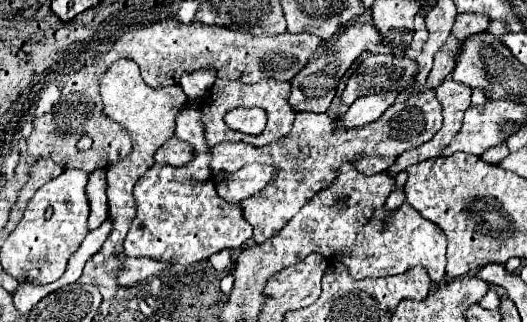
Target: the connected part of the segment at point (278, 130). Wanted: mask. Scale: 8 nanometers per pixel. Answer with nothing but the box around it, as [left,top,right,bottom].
[201,79,295,147]

